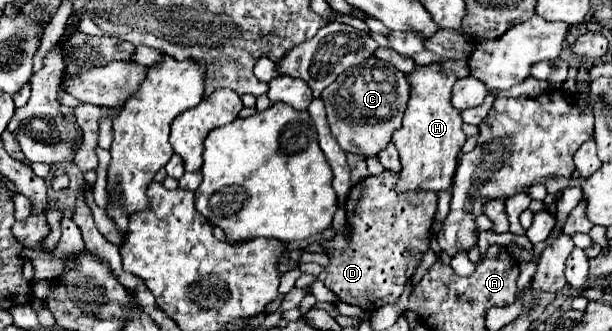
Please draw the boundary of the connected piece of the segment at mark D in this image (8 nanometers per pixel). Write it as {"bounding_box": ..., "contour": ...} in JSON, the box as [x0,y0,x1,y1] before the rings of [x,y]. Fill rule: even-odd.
{"bounding_box":[324,172,436,310],"contour":[[[382,172],[380,176],[368,176],[352,186],[350,196],[346,200],[346,218],[352,226],[350,234],[350,246],[346,250],[332,250],[330,252],[330,266],[328,276],[324,280],[326,288],[332,290],[336,296],[340,296],[348,304],[362,306],[364,310],[374,310],[384,304],[394,304],[398,296],[404,292],[406,282],[418,268],[422,254],[430,248],[430,226],[436,212],[436,194],[416,196],[416,200],[400,200],[400,194],[396,192],[396,180],[398,176],[392,176],[392,172]]]}

